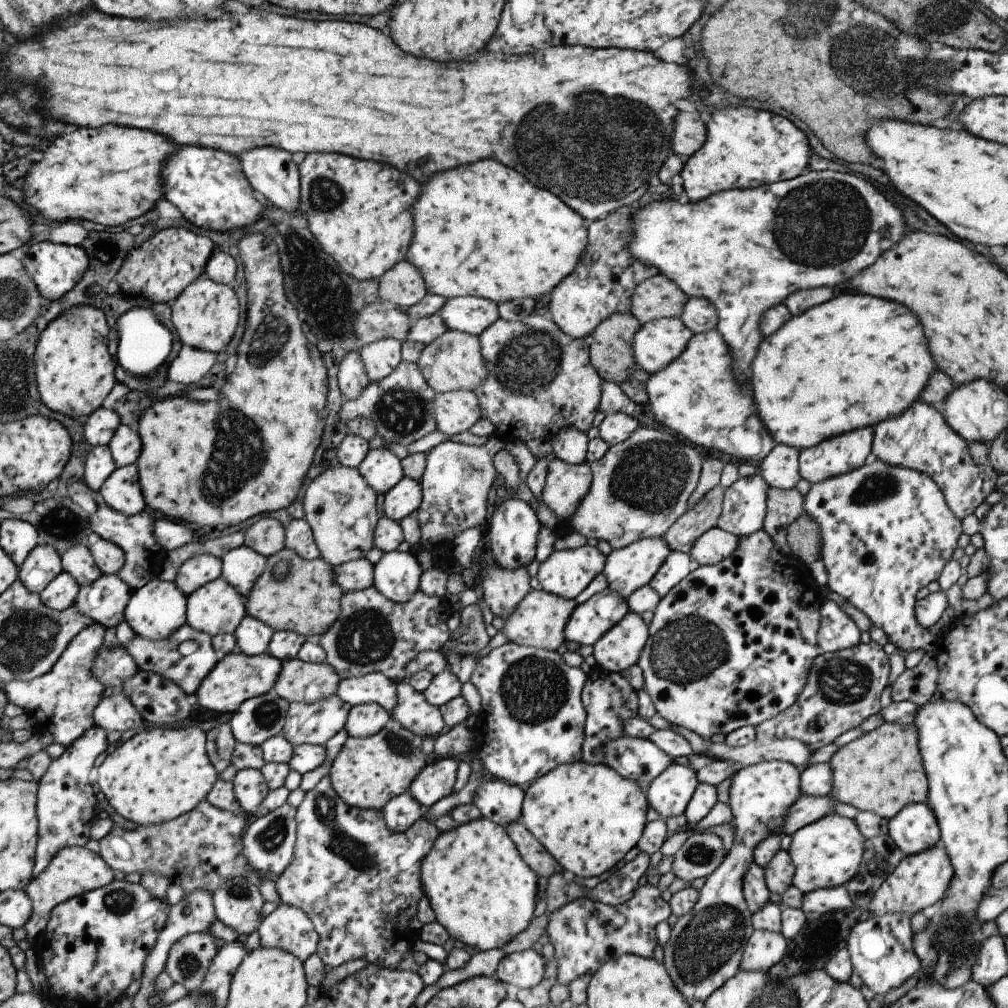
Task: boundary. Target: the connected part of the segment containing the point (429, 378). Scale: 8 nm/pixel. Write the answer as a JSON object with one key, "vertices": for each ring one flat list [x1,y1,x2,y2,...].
{"vertices":[[446,330,435,340,424,345,416,360,425,382,435,393,473,391,486,377,486,368,480,353,478,336]]}

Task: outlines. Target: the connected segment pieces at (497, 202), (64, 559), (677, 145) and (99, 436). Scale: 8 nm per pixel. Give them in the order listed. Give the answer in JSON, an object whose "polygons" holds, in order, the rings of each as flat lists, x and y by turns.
{"polygons":[[[481,160,481,162,469,164,469,166,459,166,459,168,453,168,453,170,441,172,441,174,435,174,423,186,423,194,413,202,410,212,413,223,413,234,404,260,419,269,427,293,441,295,445,299,471,295,492,300,494,303,526,298,540,302,542,296,547,295,548,297,557,284,573,272,587,244,586,228,583,228,584,217,582,215,579,215,578,212,573,212,571,208,567,208,561,200,557,200,557,196,531,186,515,170,511,170,511,168,507,168,507,166,499,164,499,162,493,162,493,160]],[[73,545,60,554,60,563,63,570,76,580,79,586,91,584,99,578,102,572,95,566,87,547]],[[679,111,677,118,673,120,671,152,685,159,701,148,706,135,699,112]],[[103,407,88,414,83,425,85,440,92,446,105,446,120,424,116,412]]]}

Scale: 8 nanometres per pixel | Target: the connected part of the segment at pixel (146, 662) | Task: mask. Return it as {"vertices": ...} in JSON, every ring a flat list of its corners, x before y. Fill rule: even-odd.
{"vertices":[[187,623,182,624,166,639,150,641,149,639,134,636,130,642,123,646,133,657,139,670,165,677,173,684,176,684,187,696,193,696,195,694,200,682,208,675,208,672,216,665,219,659,218,654,211,646,210,636,191,628],[185,640,197,642,197,649,187,656,182,656,177,651,177,646,181,642,185,642]]}

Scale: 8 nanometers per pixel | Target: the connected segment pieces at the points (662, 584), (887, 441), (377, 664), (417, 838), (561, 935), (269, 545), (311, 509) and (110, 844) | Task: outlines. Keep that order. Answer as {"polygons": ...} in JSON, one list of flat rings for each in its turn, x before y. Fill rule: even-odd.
{"polygons":[[[671,551,652,576,648,585,660,596,669,592,686,574,689,574,689,554]],[[917,400,900,415,878,422,872,430,870,458,925,473,941,491,947,508,960,521,971,515,983,503,985,496,994,490,999,474,993,472,988,462,979,466,973,464,967,442,949,428,934,405]],[[371,585,369,588,360,591,343,593,339,602,339,614,335,622,315,641,325,653,324,662,331,665,331,668,334,668,341,679,380,672,397,684,403,680,406,664,416,654,423,651,440,650,442,644,450,637,445,625,445,621,453,613,450,603,444,598,427,596,419,590,415,591,408,601,396,603,387,600]],[[323,776,315,787,303,796,302,802,296,807,295,813,296,824,296,841,294,844,293,858,291,864,281,873,279,879,274,882,278,897,281,903,300,908,313,923,315,932,318,936,316,944,316,955,332,968,347,962,347,960,355,960,355,958,366,958,369,963,380,965,381,967,389,967,389,969,397,968,398,962,406,952,412,952,411,947,418,939,419,930,411,929,411,920,415,917,415,906,420,895,420,864,423,857,429,852,433,841,437,838,439,830,436,826,419,817,409,828,402,833,391,832,384,825,383,815,377,809,360,809,350,807,345,804,337,793,332,789,330,778]],[[644,880,629,900,618,905,606,905,587,897,579,897,556,908,549,915,546,934,554,948,557,982,568,985,575,977,591,976,606,960,622,954,651,959,657,944,655,924,666,920,670,913,669,903,662,898,661,892]],[[262,517,244,531,243,546,266,558,284,548,284,527,274,518]],[[338,464,311,480,303,494,303,519,310,526,319,557,332,567,364,558,374,545,374,528,379,520,375,512,375,498,377,494,357,469]],[[203,800,189,812,158,825,137,825,133,831,126,831,113,824,111,830,98,840,98,852,113,870,124,872,125,875,129,872,140,875,144,870,150,870,153,874,161,872,159,877,167,878,168,886,180,886,183,896,194,890,206,890,213,894,217,887,223,886,231,877,243,877,243,870,252,870,241,856,241,835,250,818,243,811,224,811]]]}

